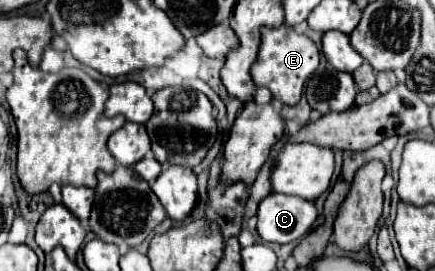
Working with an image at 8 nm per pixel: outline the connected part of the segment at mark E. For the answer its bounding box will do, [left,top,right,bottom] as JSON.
[251,24,319,106]

